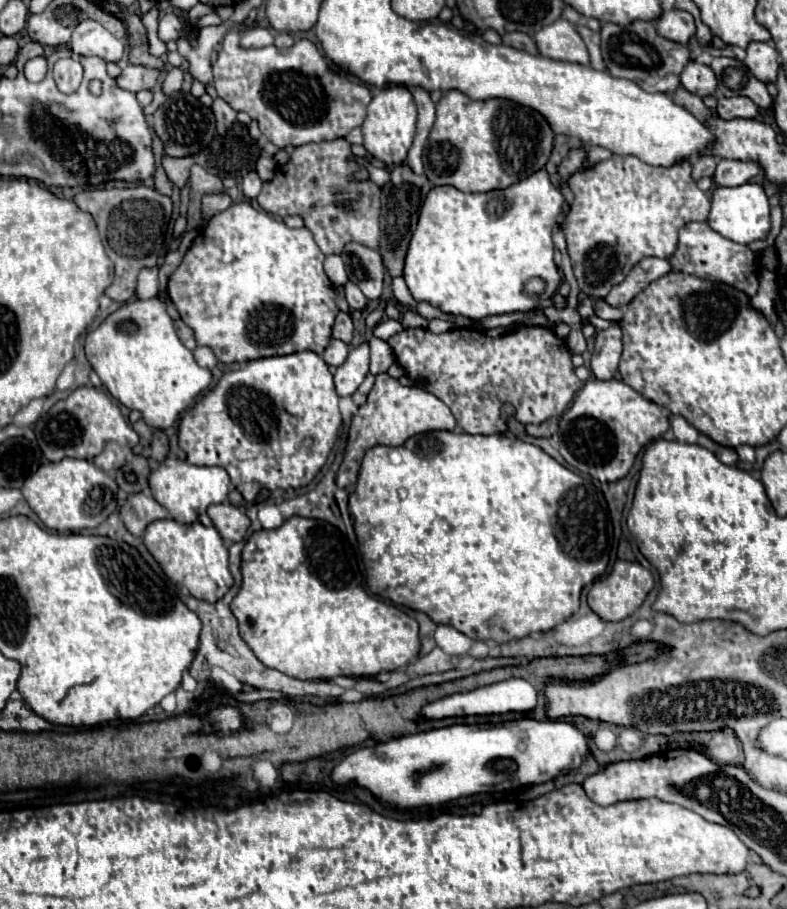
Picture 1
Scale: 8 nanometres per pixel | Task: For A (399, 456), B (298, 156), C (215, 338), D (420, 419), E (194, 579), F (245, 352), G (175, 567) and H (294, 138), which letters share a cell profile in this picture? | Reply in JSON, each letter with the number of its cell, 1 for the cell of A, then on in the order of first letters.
{"A":1,"B":2,"C":3,"D":4,"E":5,"F":3,"G":5,"H":6}

